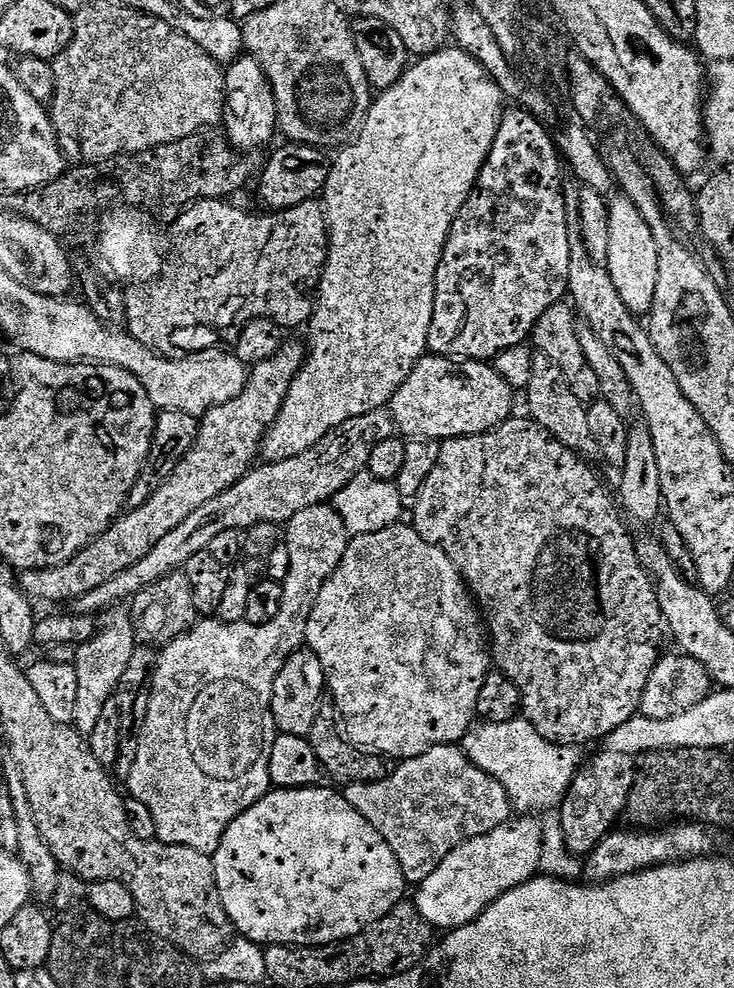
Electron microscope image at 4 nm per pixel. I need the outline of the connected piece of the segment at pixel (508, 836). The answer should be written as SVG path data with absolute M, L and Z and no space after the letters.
M539 823L504 824L501 828L494 828L485 831L482 836L467 840L462 846L450 850L450 854L446 854L446 858L442 858L442 862L434 870L434 874L430 874L418 885L420 897L416 900L416 908L420 911L421 918L430 927L444 928L443 930L465 928L476 921L500 896L506 895L518 886L527 884L539 869L542 839L542 828Z

